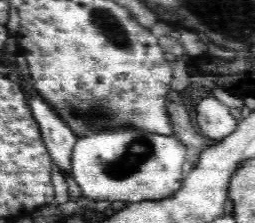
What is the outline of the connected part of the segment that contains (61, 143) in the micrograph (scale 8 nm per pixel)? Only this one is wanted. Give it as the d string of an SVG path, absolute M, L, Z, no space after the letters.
M34 93L30 98L30 110L41 128L41 136L47 153L63 175L71 175L71 157L79 138L56 112Z

